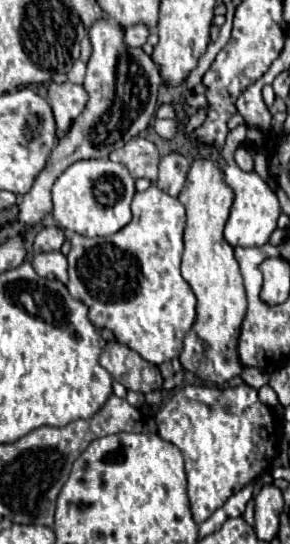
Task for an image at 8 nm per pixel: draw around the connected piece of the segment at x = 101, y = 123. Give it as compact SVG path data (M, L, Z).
M97 21L91 27L89 37L93 53L89 57L87 75L83 81L89 99L67 133L57 139L45 169L37 175L31 191L19 203L17 221L25 231L31 231L51 211L51 187L71 163L81 159L107 159L111 151L123 147L129 139L145 131L157 109L157 89L161 85L157 63L145 55L143 49L127 47L123 43L123 29L113 21Z

